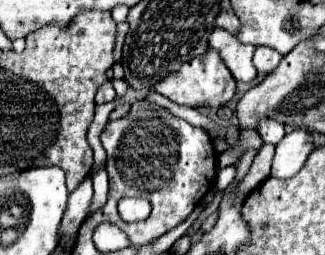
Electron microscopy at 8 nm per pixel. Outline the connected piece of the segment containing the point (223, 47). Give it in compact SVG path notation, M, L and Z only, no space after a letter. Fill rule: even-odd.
M214 28L208 40L208 48L216 50L232 76L240 82L250 82L256 78L256 68L252 64L254 46L238 42L238 38L222 28Z

